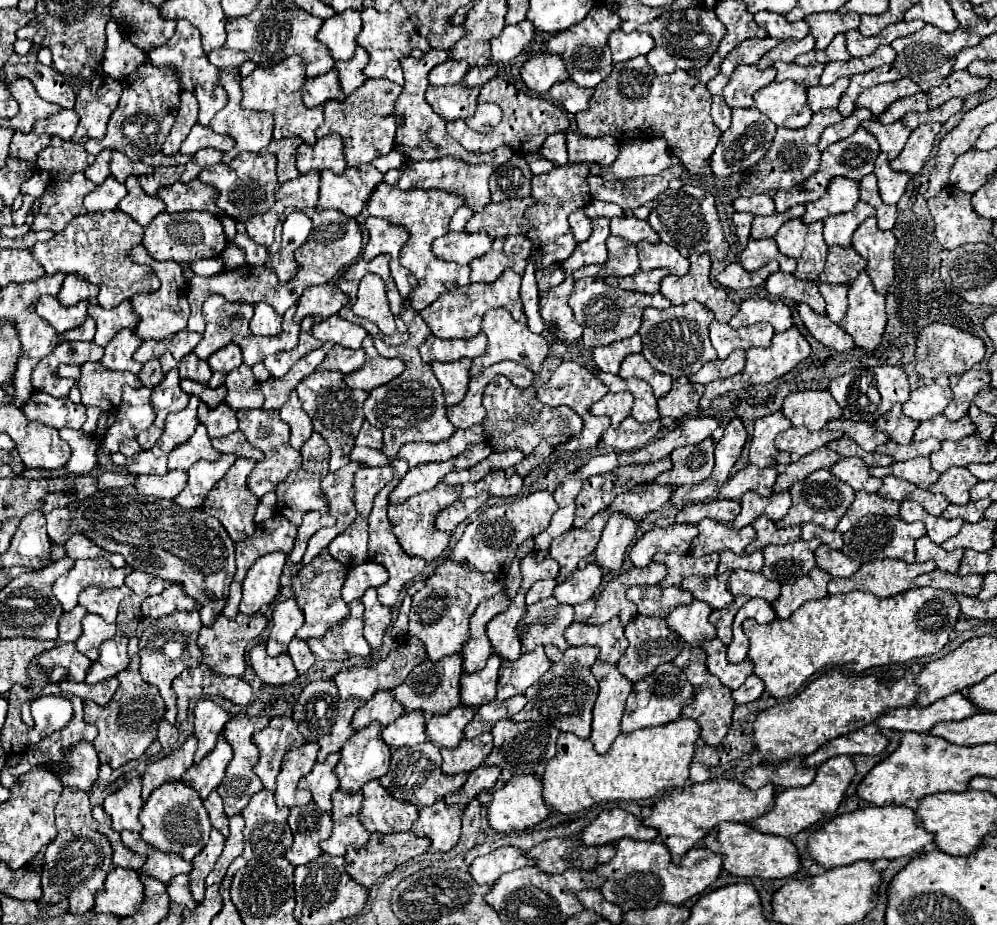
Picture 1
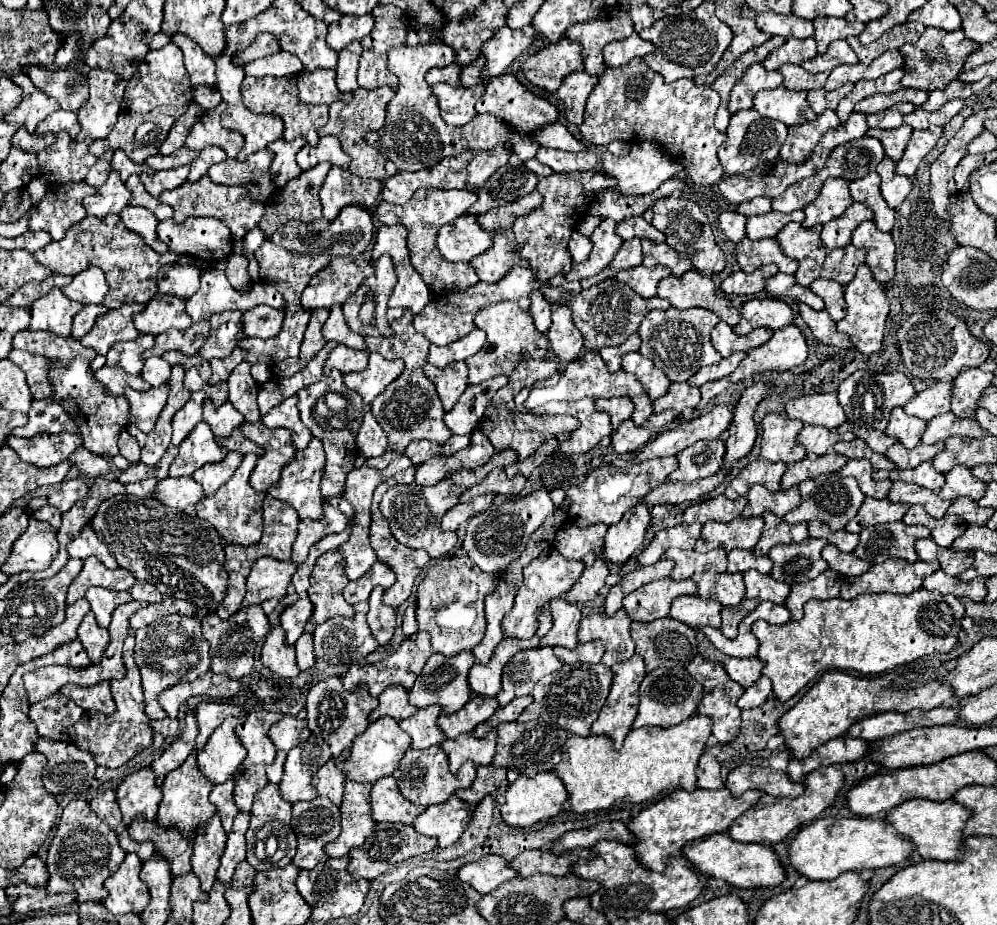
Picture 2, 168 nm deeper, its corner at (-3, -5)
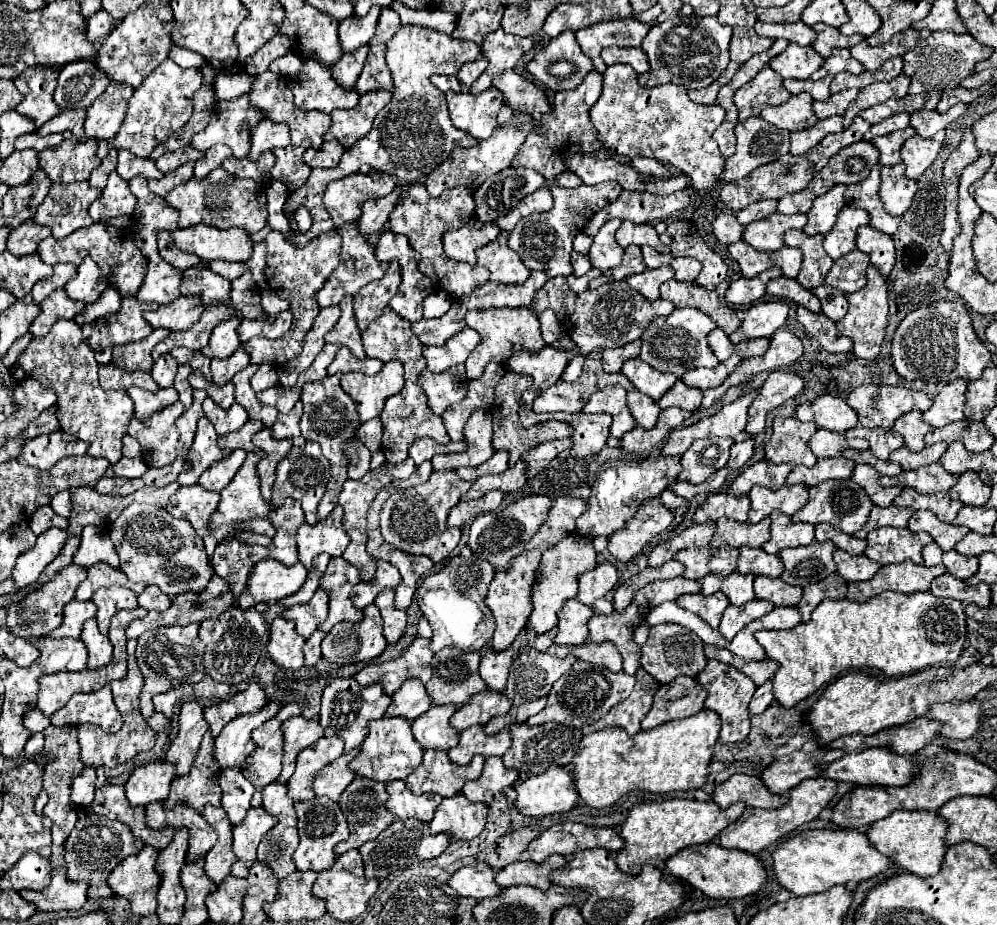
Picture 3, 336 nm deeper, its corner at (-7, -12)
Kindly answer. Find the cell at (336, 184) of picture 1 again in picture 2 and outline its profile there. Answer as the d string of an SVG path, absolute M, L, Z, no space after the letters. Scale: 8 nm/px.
M331 167L319 191L323 217L327 221L333 221L335 215L339 215L339 211L347 205L359 207L375 205L381 197L382 187L383 183L379 179L357 177L339 167Z

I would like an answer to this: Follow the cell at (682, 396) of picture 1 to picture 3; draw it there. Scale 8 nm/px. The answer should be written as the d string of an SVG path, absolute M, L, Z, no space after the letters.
M677 380L675 386L669 388L667 394L663 394L663 398L659 398L657 404L659 404L661 410L677 406L681 410L695 412L701 406L701 390L693 388L693 386L687 386L681 380Z

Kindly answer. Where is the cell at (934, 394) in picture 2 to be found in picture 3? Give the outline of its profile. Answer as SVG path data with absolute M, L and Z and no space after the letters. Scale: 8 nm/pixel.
M959 378L949 382L935 398L933 398L933 406L923 412L923 420L933 426L933 428L941 428L947 426L951 422L963 420L965 414L965 392L967 392L967 380Z

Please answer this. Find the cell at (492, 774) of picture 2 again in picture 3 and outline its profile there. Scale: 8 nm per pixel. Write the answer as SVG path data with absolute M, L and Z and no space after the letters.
M489 756L485 760L483 774L477 780L467 782L463 786L463 794L471 802L487 802L495 794L499 794L503 788L515 784L517 778L519 778L517 770L507 768L499 756Z

